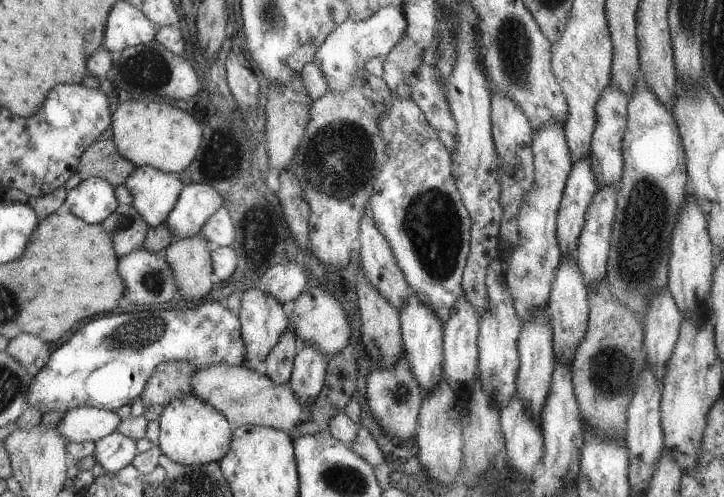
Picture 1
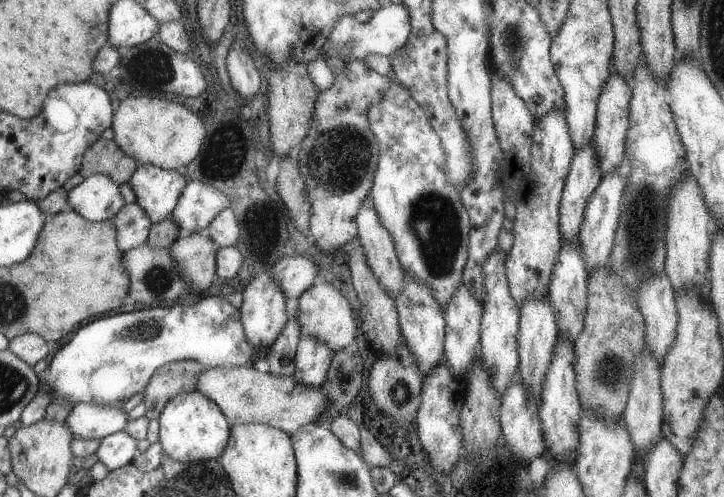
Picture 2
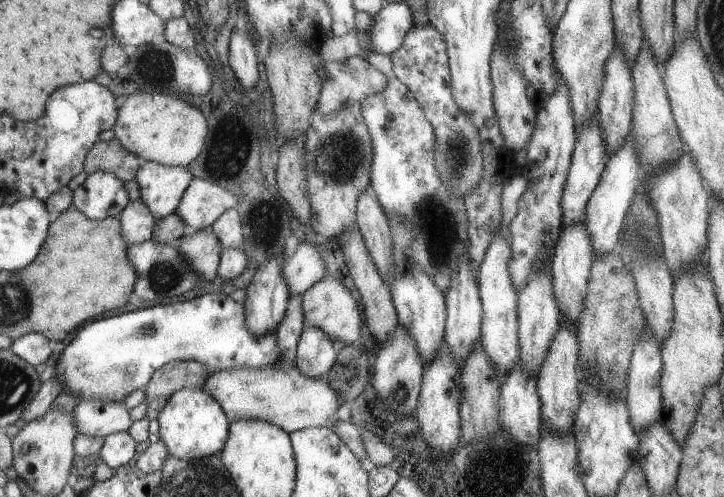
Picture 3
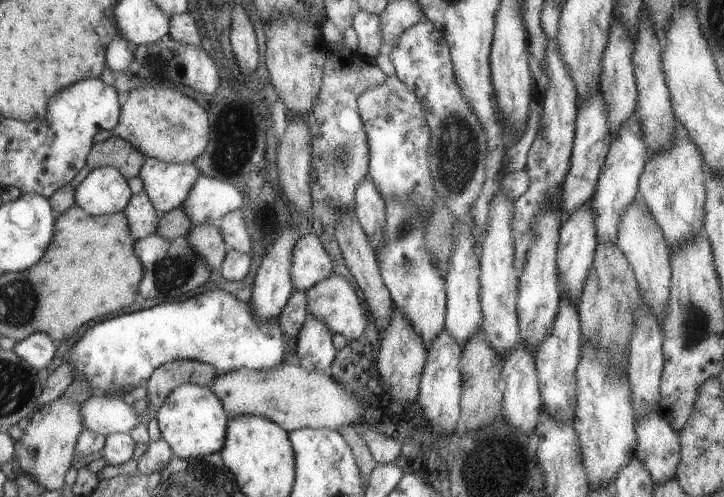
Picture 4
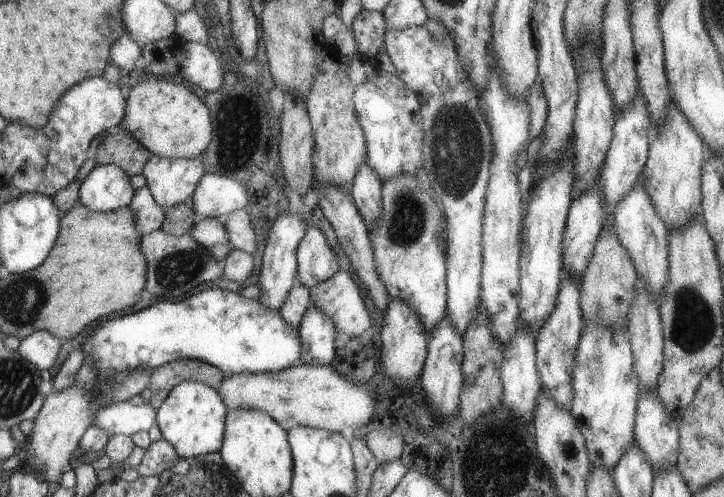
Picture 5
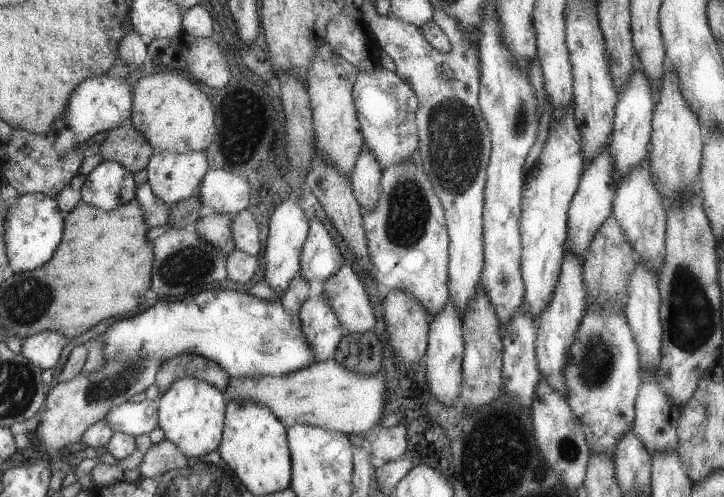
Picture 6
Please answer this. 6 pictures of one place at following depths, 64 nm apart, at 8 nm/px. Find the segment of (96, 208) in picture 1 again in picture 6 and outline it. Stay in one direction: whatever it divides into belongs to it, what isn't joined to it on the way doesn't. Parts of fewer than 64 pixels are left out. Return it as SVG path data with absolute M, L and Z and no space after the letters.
M103 160L85 176L81 186L81 202L111 212L117 206L133 200L135 190L137 184L127 168L119 166L117 162Z

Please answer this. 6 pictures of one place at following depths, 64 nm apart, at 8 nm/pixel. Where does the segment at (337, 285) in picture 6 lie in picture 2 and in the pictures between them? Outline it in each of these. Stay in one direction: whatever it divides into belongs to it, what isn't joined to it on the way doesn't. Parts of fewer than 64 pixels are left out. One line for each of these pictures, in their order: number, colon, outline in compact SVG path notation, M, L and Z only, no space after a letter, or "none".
2: M329 282L309 286L299 296L299 300L297 300L297 322L299 322L301 336L319 336L319 340L323 340L335 352L349 346L349 342L353 342L353 336L355 336L355 320L353 320L351 308L349 308L345 296L341 296L333 286L329 286Z
3: M327 276L327 280L319 280L313 286L309 286L303 296L301 296L301 308L303 308L303 324L305 326L315 326L321 328L335 346L345 346L345 344L355 344L357 336L361 332L361 312L357 308L357 304L353 302L349 290L333 280L331 276Z
4: M331 274L329 278L313 284L309 290L305 290L305 296L307 296L307 314L317 316L323 324L327 324L327 328L331 330L333 336L339 334L351 342L355 338L361 338L363 332L367 332L365 310L361 308L361 302L357 300L355 290L343 278Z
5: M339 270L329 280L319 282L311 296L311 304L331 316L335 328L349 338L357 338L361 332L367 332L371 324L359 288L345 270Z

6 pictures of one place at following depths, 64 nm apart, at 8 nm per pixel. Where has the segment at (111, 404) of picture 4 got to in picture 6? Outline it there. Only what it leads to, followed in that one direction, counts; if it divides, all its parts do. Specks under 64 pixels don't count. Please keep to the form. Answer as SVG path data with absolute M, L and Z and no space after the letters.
M143 400L139 404L127 402L127 404L119 404L119 408L115 408L113 412L107 412L105 422L109 422L107 426L111 426L113 434L127 434L127 436L149 436L149 432L153 428L159 428L159 418L157 418L157 406L159 400Z

